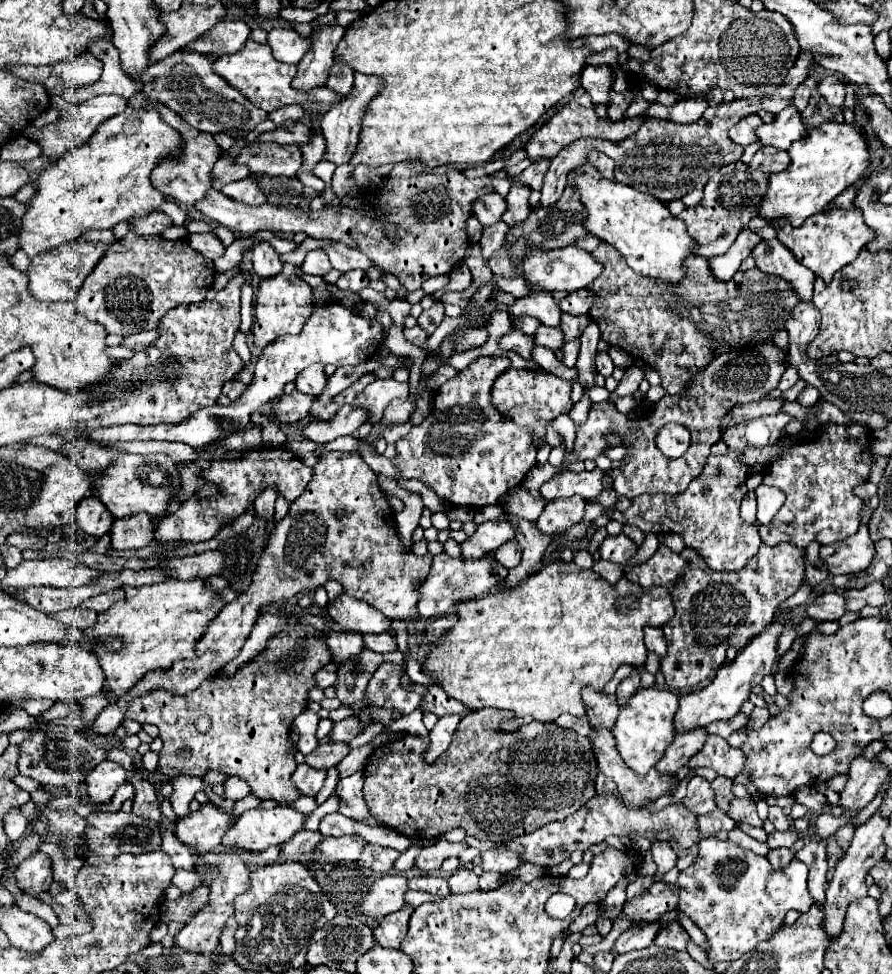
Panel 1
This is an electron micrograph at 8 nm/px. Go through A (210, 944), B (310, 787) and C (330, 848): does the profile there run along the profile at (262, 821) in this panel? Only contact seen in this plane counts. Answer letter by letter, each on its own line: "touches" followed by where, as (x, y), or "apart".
A: touches (236, 850)
B: apart
C: apart

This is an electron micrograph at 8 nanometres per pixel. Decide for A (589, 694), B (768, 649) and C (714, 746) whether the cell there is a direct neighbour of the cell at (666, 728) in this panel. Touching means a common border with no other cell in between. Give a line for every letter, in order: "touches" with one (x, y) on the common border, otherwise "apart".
A: touches (616, 718)
B: touches (674, 714)
C: apart

